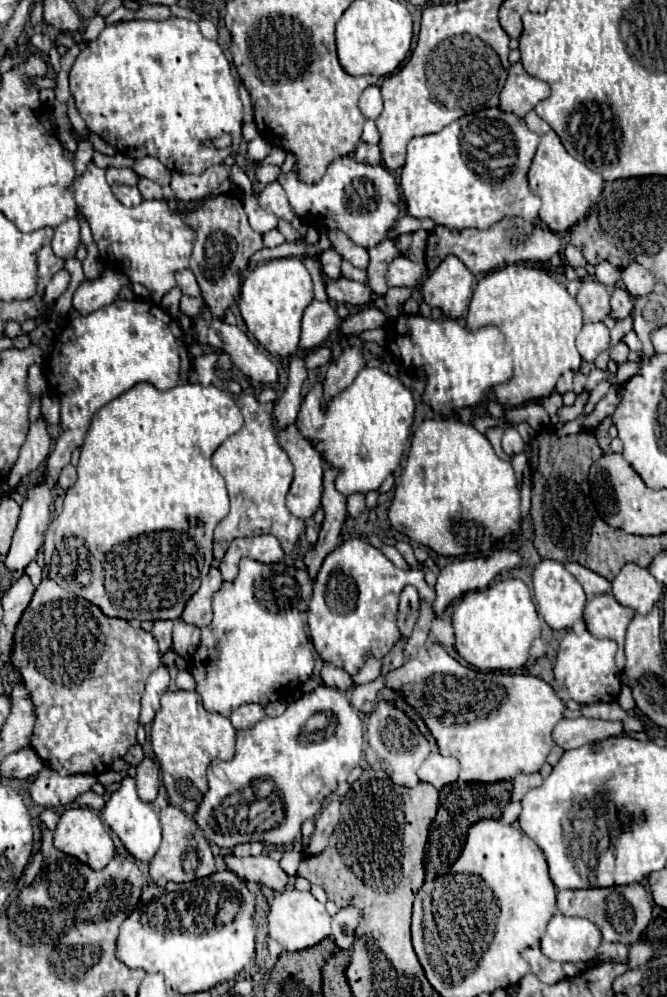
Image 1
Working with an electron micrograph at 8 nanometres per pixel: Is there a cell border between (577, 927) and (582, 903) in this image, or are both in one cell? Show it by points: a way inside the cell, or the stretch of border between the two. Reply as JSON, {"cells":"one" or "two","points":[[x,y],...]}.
{"cells":"two","points":[[560,912],[564,916],[579,916],[580,918],[589,918],[599,928],[603,941]]}

